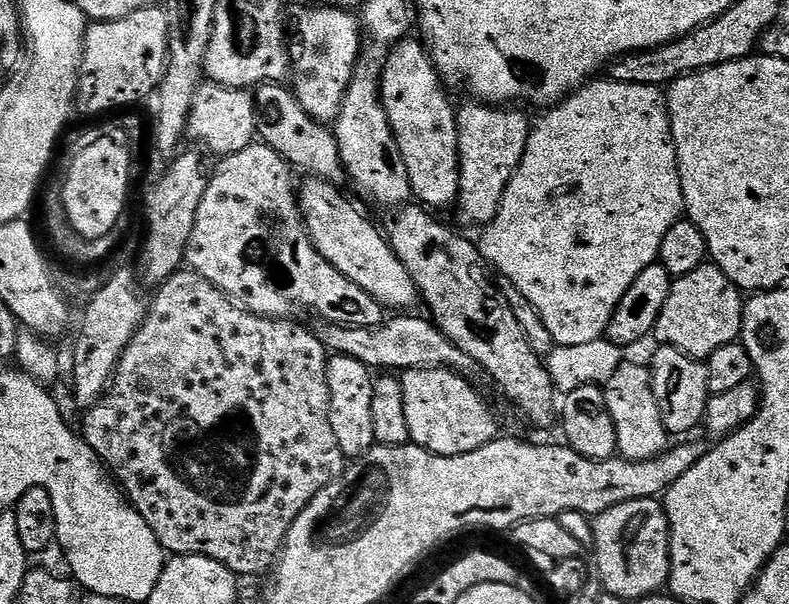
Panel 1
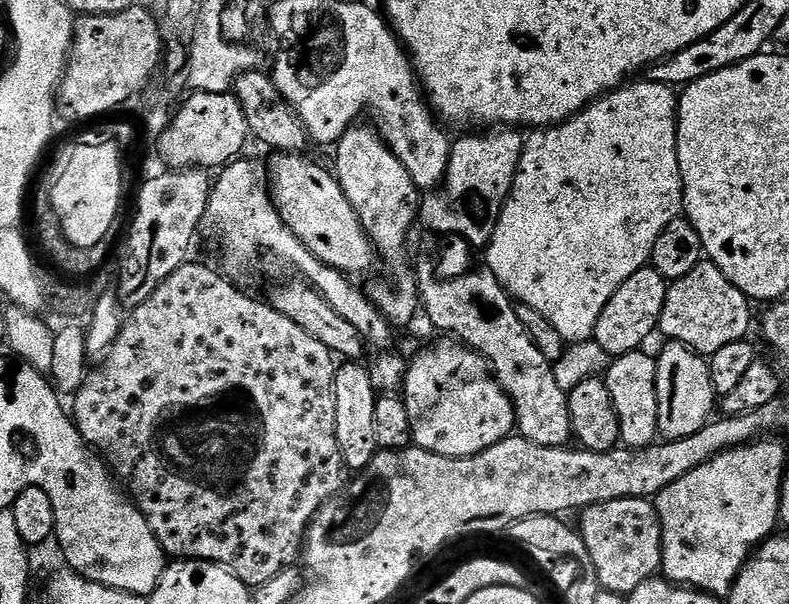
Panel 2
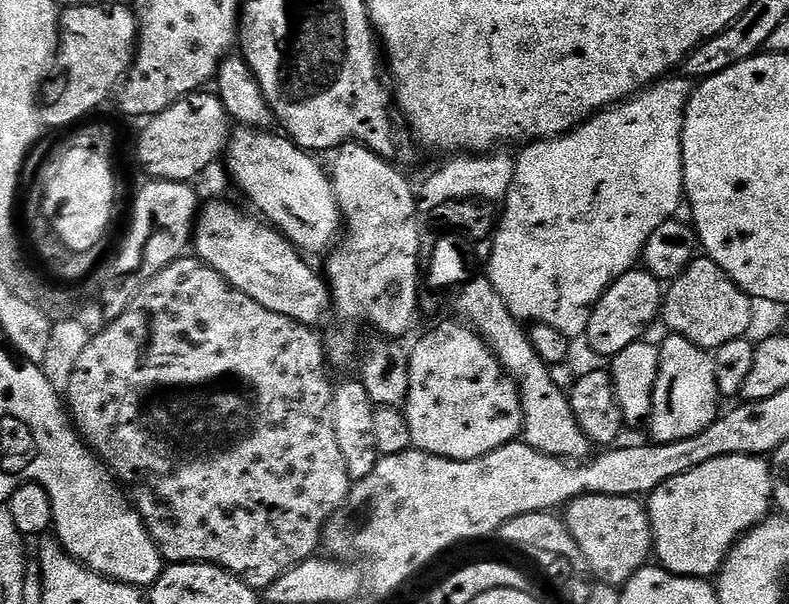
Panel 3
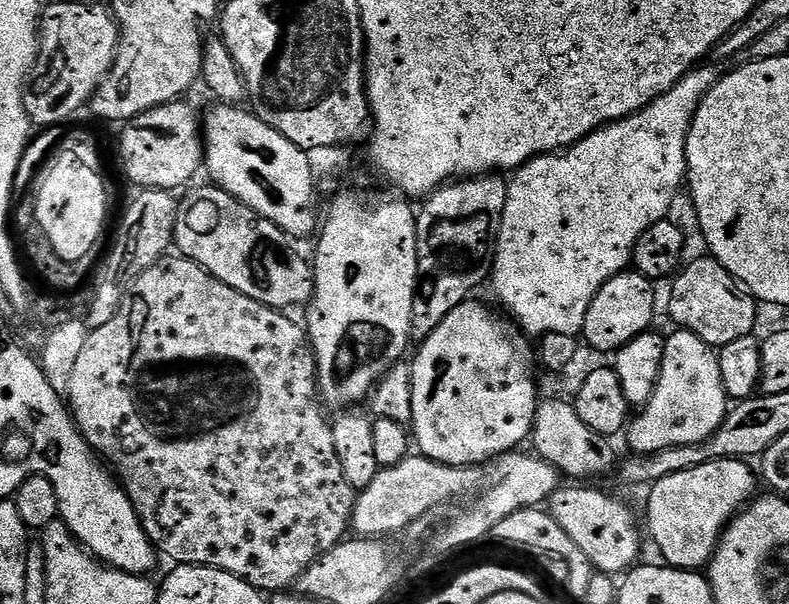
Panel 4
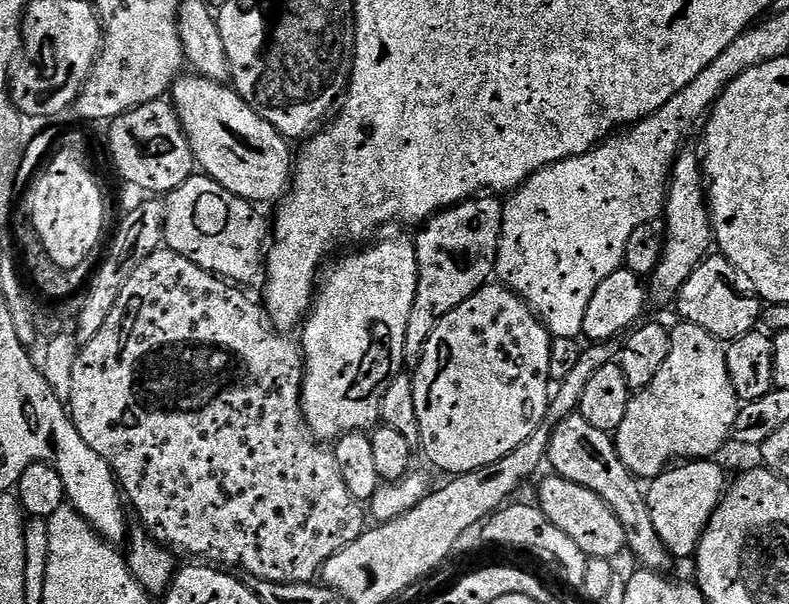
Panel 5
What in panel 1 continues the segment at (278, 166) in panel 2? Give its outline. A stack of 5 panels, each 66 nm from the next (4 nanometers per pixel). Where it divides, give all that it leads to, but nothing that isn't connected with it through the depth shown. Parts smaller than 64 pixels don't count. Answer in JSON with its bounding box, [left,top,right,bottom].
[298,178,418,310]

